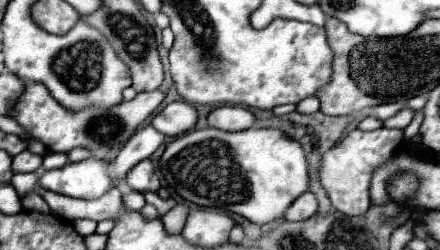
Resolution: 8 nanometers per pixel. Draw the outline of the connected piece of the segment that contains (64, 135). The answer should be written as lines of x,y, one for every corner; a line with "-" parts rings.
26,83
26,91
22,95
22,101
16,105
16,121
28,131
28,135
40,139
50,151
56,153
68,153
76,147
84,147
90,151
100,149
100,145
106,147
122,147
130,135
136,133
138,125
142,125
160,105
164,99
162,91
152,93
138,93
132,101
120,101
114,107
86,107
86,111
70,111
62,107
46,89
42,83

